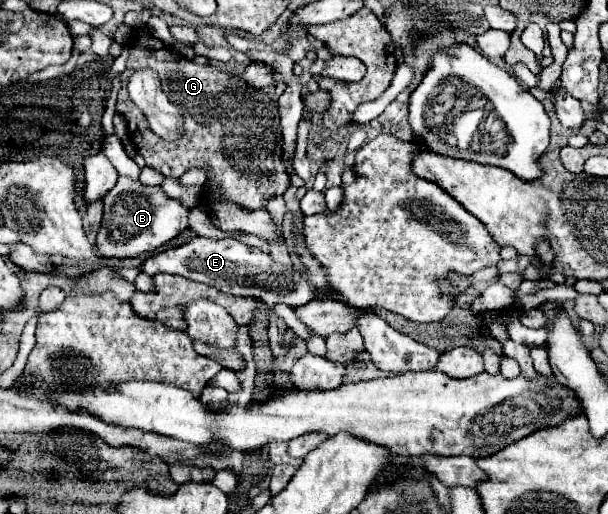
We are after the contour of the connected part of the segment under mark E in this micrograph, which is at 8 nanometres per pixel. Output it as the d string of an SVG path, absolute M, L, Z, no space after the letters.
M194 237L186 245L164 249L154 253L142 263L142 271L148 275L156 273L172 273L182 275L192 281L206 283L210 287L216 287L218 291L232 293L232 295L244 295L244 297L258 297L266 305L286 303L290 307L306 305L314 299L312 285L294 269L286 269L278 261L270 259L264 251L256 247L248 247L234 239L206 239L206 237Z

